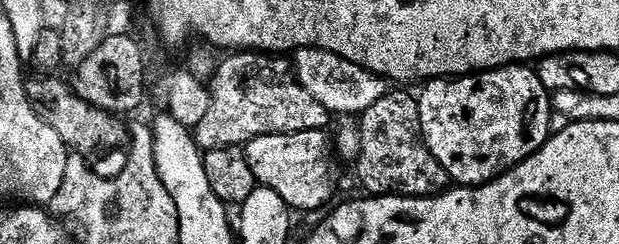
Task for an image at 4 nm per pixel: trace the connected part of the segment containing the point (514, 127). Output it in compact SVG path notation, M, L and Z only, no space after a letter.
M514 63L502 65L500 69L487 69L452 79L434 77L426 80L420 94L425 96L429 105L419 102L421 134L424 135L427 147L433 152L435 159L441 157L441 113L449 113L449 117L453 117L453 113L473 113L473 137L465 137L461 153L465 153L465 157L473 153L473 177L477 177L477 186L488 183L485 177L490 181L496 181L503 171L512 169L514 165L540 151L551 136L549 124L555 120L555 114L550 90L546 89L541 81L540 72L536 68L529 68L533 67L525 63Z

